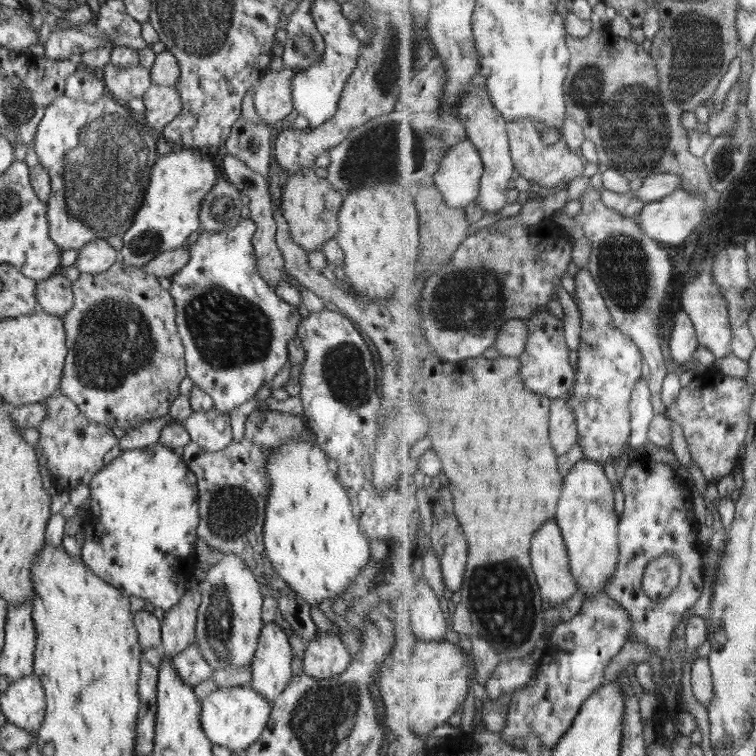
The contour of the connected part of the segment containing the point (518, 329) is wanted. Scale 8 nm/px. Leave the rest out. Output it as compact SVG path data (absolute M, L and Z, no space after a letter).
M530 318L509 320L501 332L497 348L501 355L508 357L522 357L527 352L531 342Z

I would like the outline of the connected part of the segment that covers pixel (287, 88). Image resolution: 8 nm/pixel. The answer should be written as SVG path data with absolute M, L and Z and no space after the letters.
M283 65L280 70L276 72L266 72L259 83L255 87L254 106L260 116L260 118L266 124L272 124L278 122L278 120L284 120L290 112L293 110L293 78L297 74L292 67Z

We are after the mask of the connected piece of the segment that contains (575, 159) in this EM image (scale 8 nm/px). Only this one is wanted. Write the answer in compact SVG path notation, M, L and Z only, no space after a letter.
M532 118L509 121L513 156L520 174L538 182L543 187L560 186L562 182L569 182L582 176L586 172L587 161L580 154L580 151L575 151L566 139L556 144L547 143L543 132L536 124L537 121Z

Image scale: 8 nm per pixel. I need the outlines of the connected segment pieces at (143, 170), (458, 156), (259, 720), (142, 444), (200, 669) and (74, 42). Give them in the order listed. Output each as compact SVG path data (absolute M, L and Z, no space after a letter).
M65 92L48 108L35 134L35 154L48 171L51 193L47 205L50 238L62 250L80 250L92 240L123 235L133 223L134 215L142 206L147 191L152 165L158 158L156 137L144 128L145 114L123 107L110 94L104 94L93 103L74 100Z
M466 139L446 154L433 179L452 206L466 207L481 196L487 171L482 151L472 139Z
M250 684L220 687L201 702L200 722L213 745L227 746L233 752L243 753L261 738L273 705Z
M167 413L165 416L148 421L132 430L128 430L124 436L119 439L117 444L123 451L143 449L147 446L153 446L159 442L161 431L164 426L173 422L172 416Z
M192 642L188 648L171 659L182 680L193 687L212 678L215 671L213 666L204 658L204 655L201 655L202 651L197 646L198 644Z
M78 29L51 30L45 43L45 56L52 60L78 58L98 47L114 47L108 39L100 39Z

